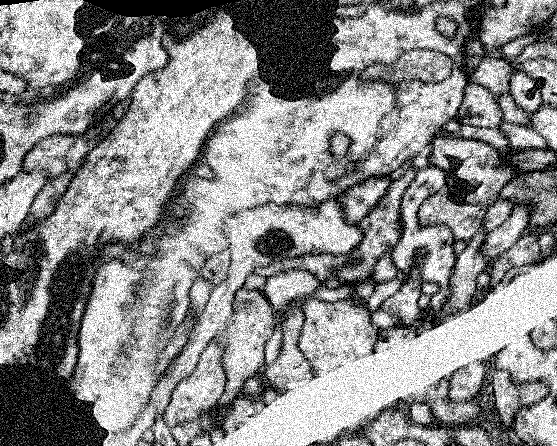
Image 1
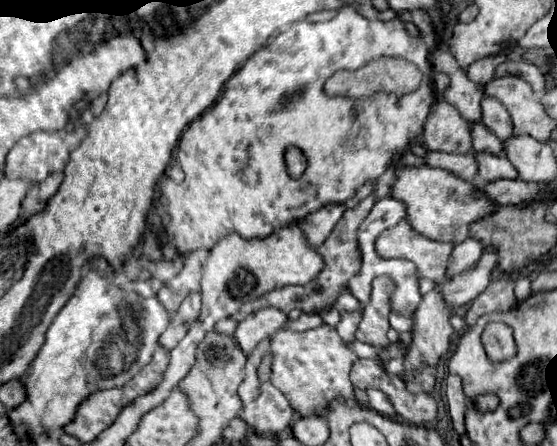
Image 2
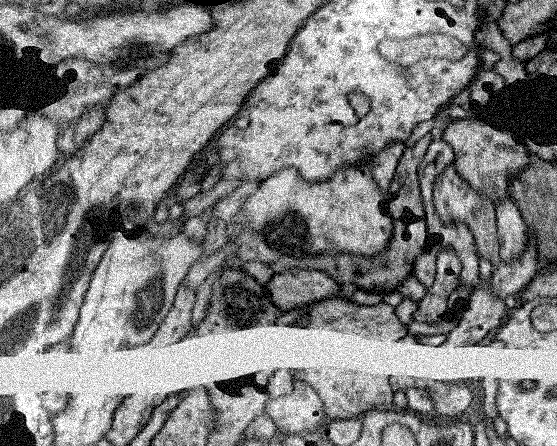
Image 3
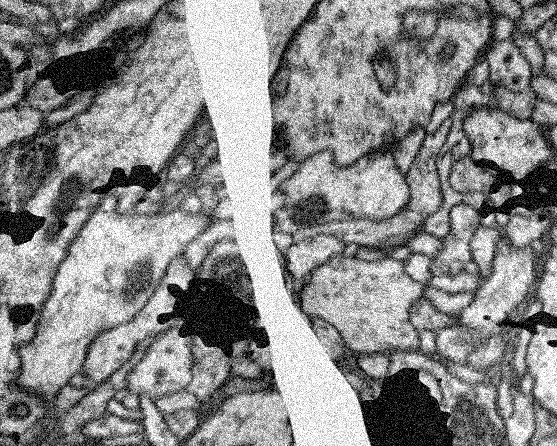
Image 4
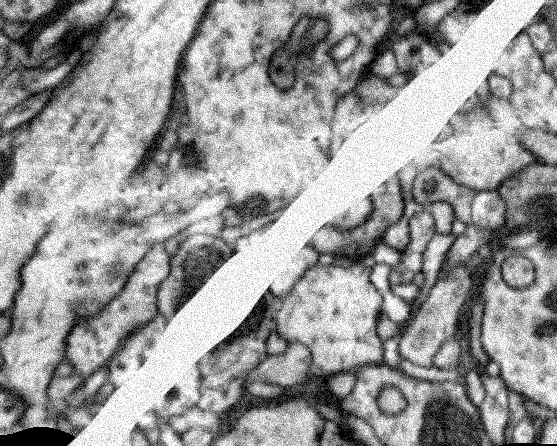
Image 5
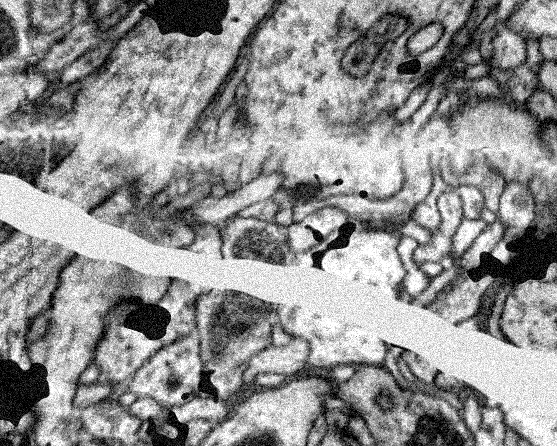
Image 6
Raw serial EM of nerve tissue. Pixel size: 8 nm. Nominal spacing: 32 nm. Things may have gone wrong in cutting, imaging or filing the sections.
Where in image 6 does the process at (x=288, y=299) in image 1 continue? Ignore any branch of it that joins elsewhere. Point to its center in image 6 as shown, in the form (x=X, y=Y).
(x=305, y=235)

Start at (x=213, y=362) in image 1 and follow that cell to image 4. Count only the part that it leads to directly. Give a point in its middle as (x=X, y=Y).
(x=165, y=369)

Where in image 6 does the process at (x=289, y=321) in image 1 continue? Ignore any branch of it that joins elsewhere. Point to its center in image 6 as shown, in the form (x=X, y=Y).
(x=289, y=361)

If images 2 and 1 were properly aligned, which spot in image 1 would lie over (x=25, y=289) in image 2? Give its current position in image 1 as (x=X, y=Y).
(x=44, y=296)

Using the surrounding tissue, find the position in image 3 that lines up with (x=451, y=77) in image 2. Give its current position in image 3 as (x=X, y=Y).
(x=498, y=52)

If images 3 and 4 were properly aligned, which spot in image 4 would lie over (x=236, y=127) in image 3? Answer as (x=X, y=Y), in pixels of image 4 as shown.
(x=274, y=90)

